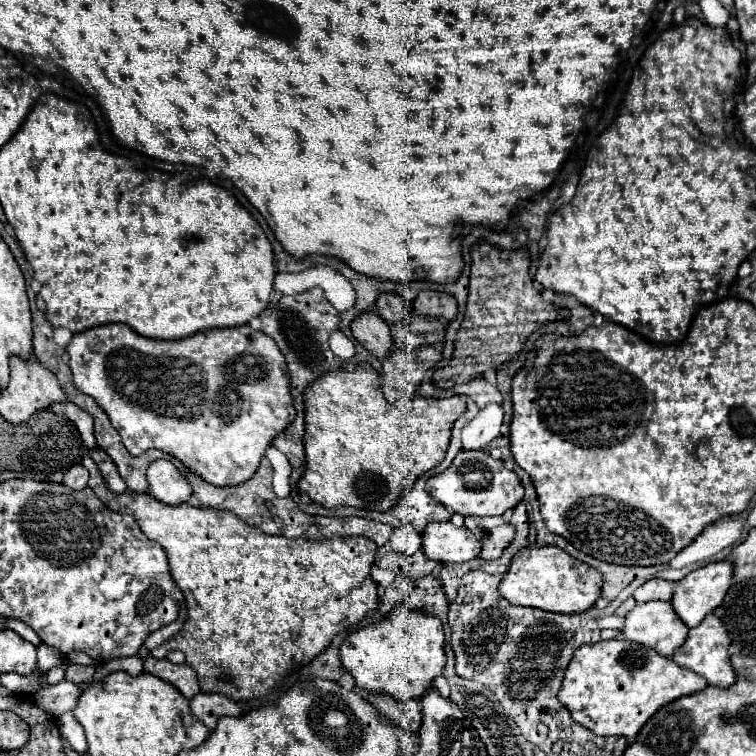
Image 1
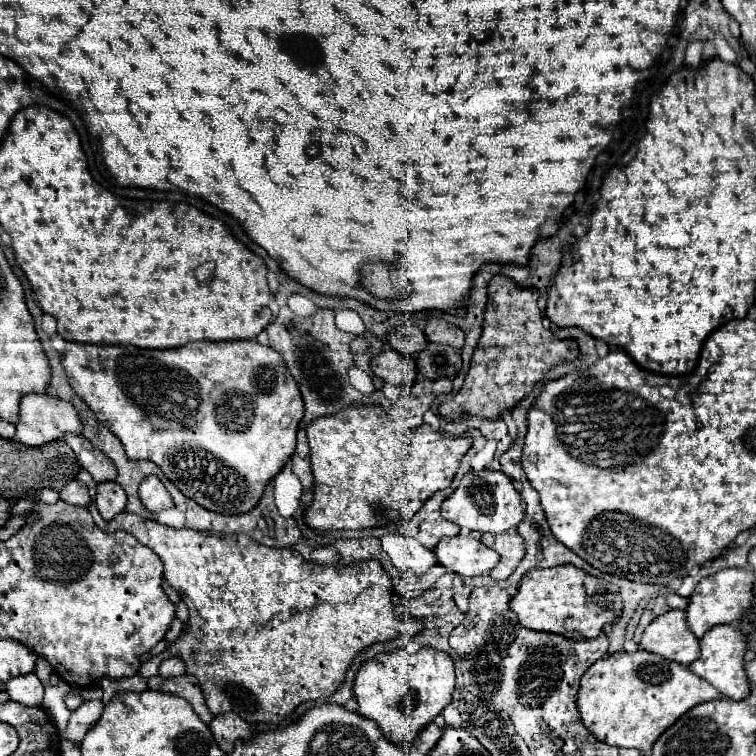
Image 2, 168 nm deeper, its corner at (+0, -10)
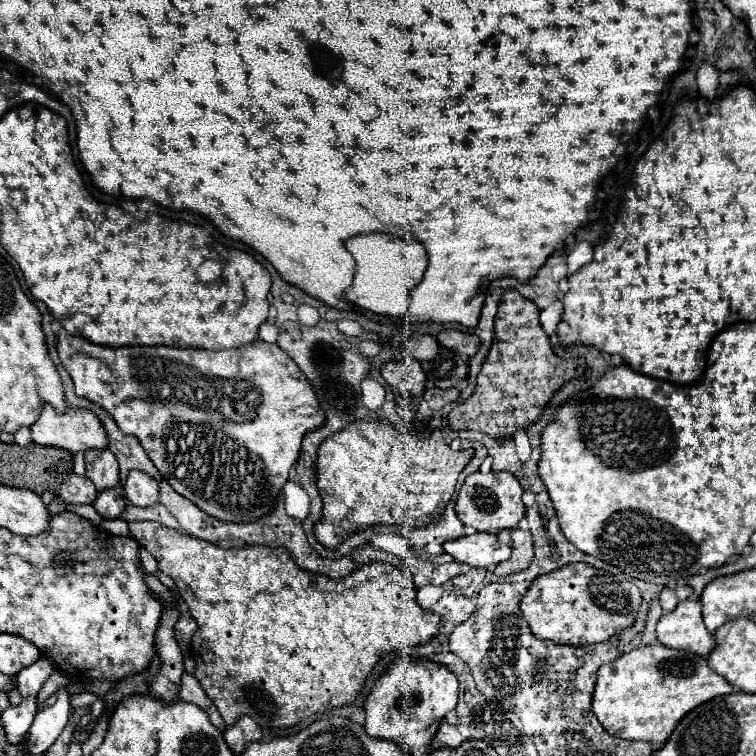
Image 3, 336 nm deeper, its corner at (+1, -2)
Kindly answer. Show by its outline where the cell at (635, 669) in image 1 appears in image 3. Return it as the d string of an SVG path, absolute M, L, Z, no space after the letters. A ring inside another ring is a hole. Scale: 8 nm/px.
M645 645L599 667L591 709L607 733L621 739L663 745L685 713L713 697L733 691L729 681L709 671L705 657L687 651L679 653L665 645Z

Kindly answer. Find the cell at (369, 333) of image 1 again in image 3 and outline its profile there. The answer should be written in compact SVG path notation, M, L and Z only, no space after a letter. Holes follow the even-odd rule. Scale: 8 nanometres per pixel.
M407 357L401 361L389 361L381 365L381 375L383 379L399 389L401 393L407 393L411 397L421 397L425 389L425 371L417 359Z

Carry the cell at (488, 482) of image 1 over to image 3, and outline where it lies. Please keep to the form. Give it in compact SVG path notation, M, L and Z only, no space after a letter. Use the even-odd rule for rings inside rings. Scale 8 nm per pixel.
M475 471L463 481L455 501L455 511L463 525L469 525L477 531L497 533L497 529L513 529L525 515L521 493L523 493L521 483L509 471L489 471L489 473Z

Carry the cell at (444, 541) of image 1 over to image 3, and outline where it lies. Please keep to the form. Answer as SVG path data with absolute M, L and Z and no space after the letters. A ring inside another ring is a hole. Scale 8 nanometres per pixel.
M473 533L459 539L449 539L443 543L445 553L449 553L457 563L467 563L471 567L493 569L497 563L509 559L509 545L499 543L493 533Z

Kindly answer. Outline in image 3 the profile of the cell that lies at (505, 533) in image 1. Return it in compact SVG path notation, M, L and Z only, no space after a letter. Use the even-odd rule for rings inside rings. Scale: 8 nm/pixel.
M519 527L515 529L501 529L497 533L499 541L503 543L509 543L511 547L511 557L505 561L505 563L499 563L495 567L495 575L511 575L511 573L517 573L525 567L529 567L531 559L533 559L533 541L531 541L531 533L529 531L523 531Z

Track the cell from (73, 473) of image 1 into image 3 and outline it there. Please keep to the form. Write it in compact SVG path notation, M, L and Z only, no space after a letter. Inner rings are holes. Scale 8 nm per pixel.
M69 475L61 487L59 487L61 497L67 503L93 503L97 497L97 489L95 485L87 479L87 477L79 477L79 475Z

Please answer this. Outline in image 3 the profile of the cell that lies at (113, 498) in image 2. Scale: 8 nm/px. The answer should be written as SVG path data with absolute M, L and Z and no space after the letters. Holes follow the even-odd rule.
M117 485L113 489L107 489L107 491L101 491L97 495L97 501L93 503L95 511L105 517L105 519L115 519L121 515L121 511L125 509L125 495L123 495L123 489Z

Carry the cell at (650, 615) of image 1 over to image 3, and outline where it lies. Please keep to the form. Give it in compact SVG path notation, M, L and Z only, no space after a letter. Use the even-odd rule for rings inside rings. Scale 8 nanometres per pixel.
M687 599L681 601L671 613L661 615L657 623L657 641L671 649L689 651L695 655L709 655L713 635L705 631L701 619L701 603Z

